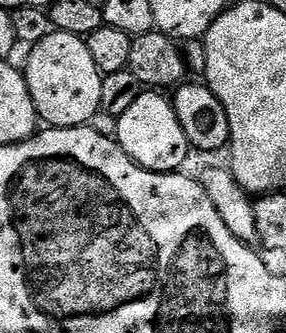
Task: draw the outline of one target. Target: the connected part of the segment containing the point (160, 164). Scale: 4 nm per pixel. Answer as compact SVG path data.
M144 91L124 115L116 119L118 146L132 158L137 165L153 173L173 173L183 168L186 156L192 153L188 139L184 135L184 127L180 127L180 119L176 119L174 102L165 92Z

